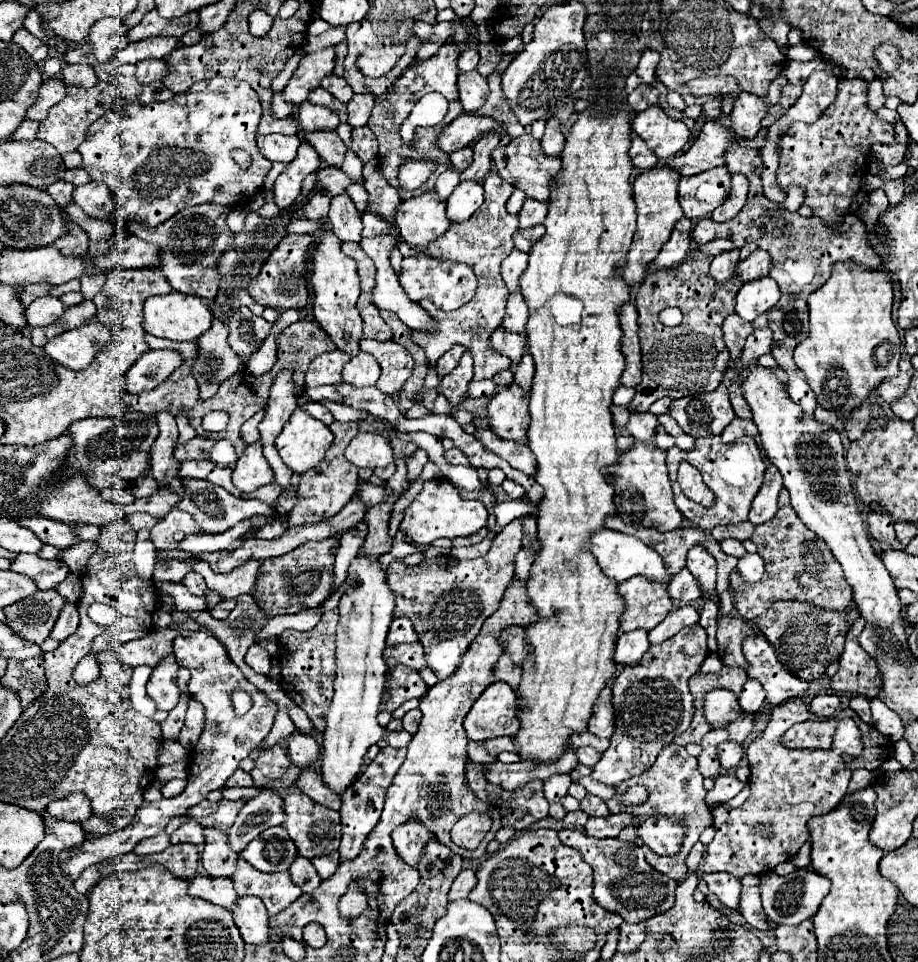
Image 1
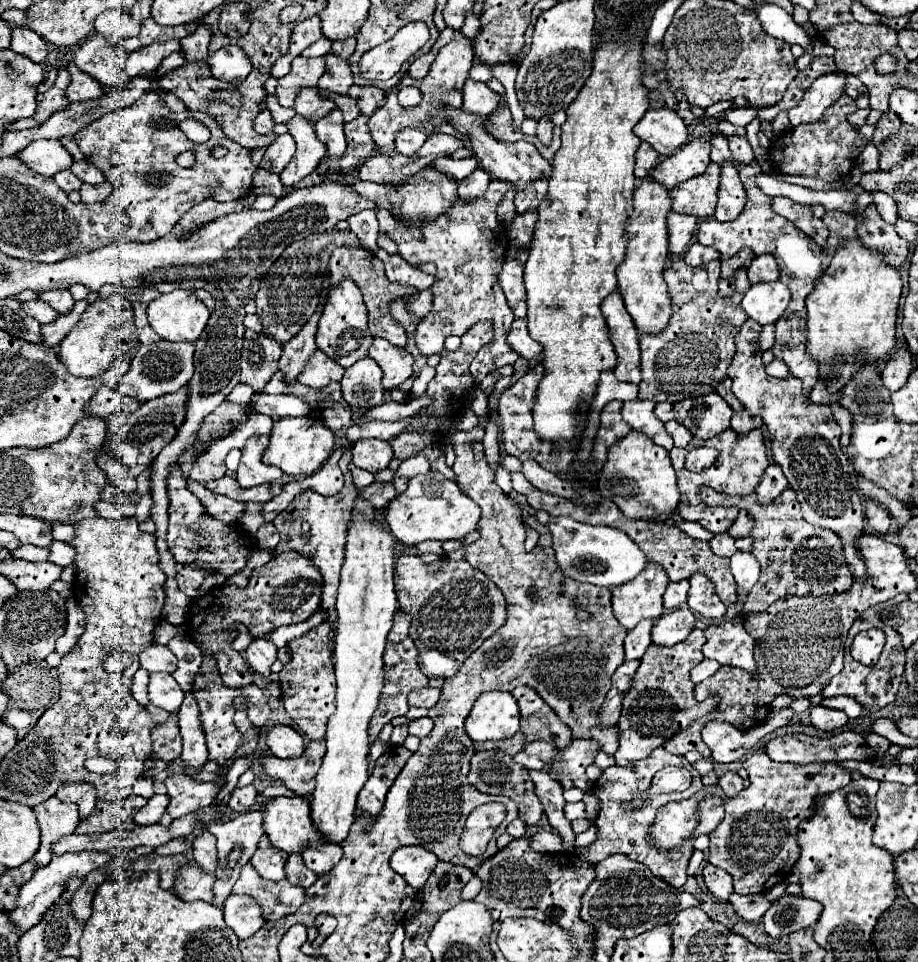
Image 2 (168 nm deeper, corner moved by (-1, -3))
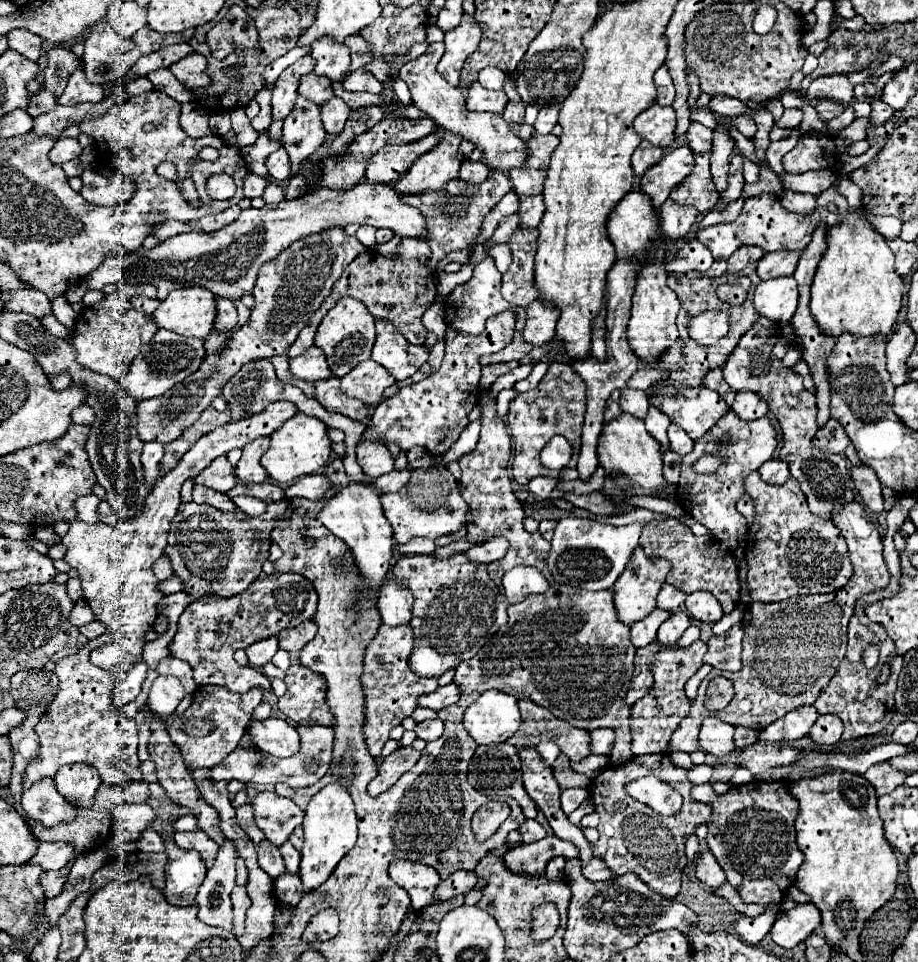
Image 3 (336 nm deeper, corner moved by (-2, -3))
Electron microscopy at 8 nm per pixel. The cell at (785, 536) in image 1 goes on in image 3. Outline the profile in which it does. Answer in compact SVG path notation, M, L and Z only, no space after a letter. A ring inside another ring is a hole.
M753 471L745 479L745 491L751 495L757 509L753 525L747 531L747 547L745 547L745 559L749 565L747 585L751 589L753 601L763 603L785 601L795 595L833 593L845 587L845 583L853 575L853 567L847 555L847 543L831 519L821 519L809 511L805 493L801 493L801 487L797 485L797 481L793 481L793 477L789 477L785 485L769 485L759 477L757 471Z

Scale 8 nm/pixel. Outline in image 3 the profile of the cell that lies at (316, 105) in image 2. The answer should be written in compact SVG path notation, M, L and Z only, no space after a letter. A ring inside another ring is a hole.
M315 73L303 75L301 77L301 85L299 85L299 93L311 101L315 101L317 105L321 105L323 101L333 97L333 89L331 89L331 81L327 77L317 77Z

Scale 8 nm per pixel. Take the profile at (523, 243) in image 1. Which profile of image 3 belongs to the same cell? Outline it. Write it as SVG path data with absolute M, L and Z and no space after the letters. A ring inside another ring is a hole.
M525 197L519 207L521 215L521 225L535 229L541 223L541 217L545 213L545 203L543 197Z

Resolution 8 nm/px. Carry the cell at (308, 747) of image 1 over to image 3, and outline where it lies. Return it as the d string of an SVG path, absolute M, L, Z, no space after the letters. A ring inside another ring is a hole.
M269 717L263 721L251 721L247 733L255 747L275 757L291 757L299 751L297 731L283 719Z

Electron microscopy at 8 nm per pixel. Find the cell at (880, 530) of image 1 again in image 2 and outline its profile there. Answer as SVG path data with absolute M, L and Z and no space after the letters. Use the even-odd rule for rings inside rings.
M872 499L866 501L866 517L868 517L870 527L872 527L878 535L886 535L886 533L890 531L890 523L892 523L890 513L888 513L882 505L878 505L876 501L872 501Z

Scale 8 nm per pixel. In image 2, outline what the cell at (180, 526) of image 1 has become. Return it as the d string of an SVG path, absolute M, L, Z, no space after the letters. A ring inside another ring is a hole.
M174 463L168 473L168 497L170 497L170 523L168 523L166 545L178 563L182 565L198 563L198 567L208 565L214 571L224 573L226 577L232 575L234 571L244 569L248 555L256 549L252 535L242 531L240 525L222 525L220 521L208 517L200 501L188 491L186 479L182 477L178 463Z

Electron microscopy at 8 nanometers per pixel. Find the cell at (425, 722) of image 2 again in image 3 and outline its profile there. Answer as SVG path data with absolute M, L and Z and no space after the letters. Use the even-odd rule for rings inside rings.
M433 719L433 721L417 723L415 733L417 733L417 737L423 739L423 741L433 741L433 739L437 739L437 737L443 735L443 721L441 721L441 719Z

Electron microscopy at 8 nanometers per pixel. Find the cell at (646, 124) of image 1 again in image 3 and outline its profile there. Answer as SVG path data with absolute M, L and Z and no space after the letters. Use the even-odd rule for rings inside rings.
M655 103L635 119L633 127L643 139L651 141L653 145L671 147L675 141L675 111L673 107Z

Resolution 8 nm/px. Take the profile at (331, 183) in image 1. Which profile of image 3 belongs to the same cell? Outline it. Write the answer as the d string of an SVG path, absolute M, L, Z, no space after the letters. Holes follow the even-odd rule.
M445 131L439 145L429 153L421 155L413 167L403 175L403 179L395 185L397 193L423 193L427 189L443 189L447 181L459 177L459 143L461 135Z

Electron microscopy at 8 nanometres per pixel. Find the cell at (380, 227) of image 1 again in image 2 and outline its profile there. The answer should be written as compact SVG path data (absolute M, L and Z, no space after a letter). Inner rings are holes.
M492 179L482 199L474 203L456 201L450 215L442 215L434 223L422 223L420 229L416 225L408 227L396 221L386 209L378 209L380 233L388 235L398 245L400 255L408 263L416 265L432 261L438 267L432 291L432 311L420 321L414 333L416 347L422 355L440 355L444 353L444 339L448 335L462 335L478 321L492 321L494 341L478 351L476 359L472 361L470 373L474 383L480 383L488 373L504 365L514 365L514 361L518 359L518 355L512 353L510 345L506 343L506 333L514 321L514 315L498 283L498 273L504 265L504 255L508 251L508 237L504 225L498 221L496 209L508 189L512 189L512 185Z

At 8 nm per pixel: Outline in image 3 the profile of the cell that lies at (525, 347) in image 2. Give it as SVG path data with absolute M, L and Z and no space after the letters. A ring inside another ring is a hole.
M541 299L533 301L527 307L527 323L523 331L525 341L531 343L533 347L549 343L555 335L557 319L559 319L559 309L555 305Z

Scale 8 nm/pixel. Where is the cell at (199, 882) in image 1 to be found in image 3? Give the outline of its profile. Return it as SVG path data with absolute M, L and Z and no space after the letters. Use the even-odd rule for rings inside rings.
M163 835L163 839L167 853L167 885L163 895L169 905L193 905L207 867L199 853L179 849L171 835Z

